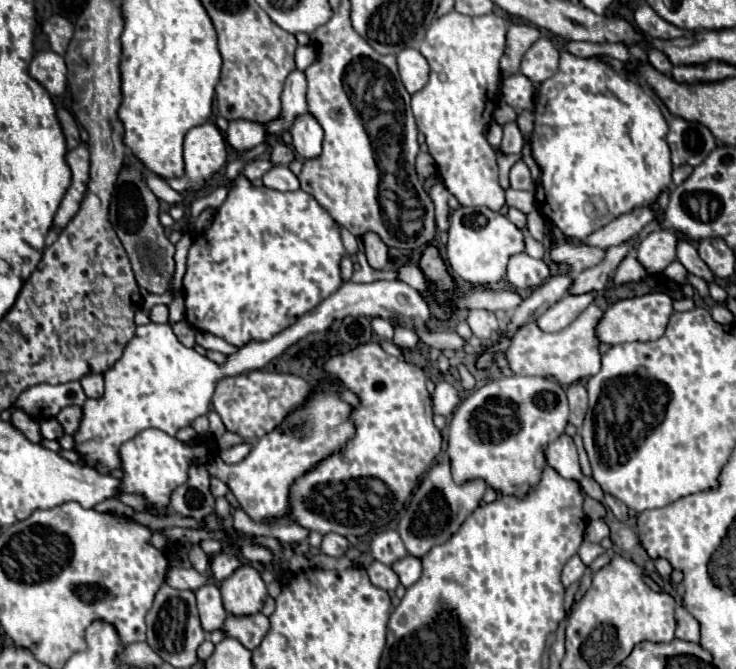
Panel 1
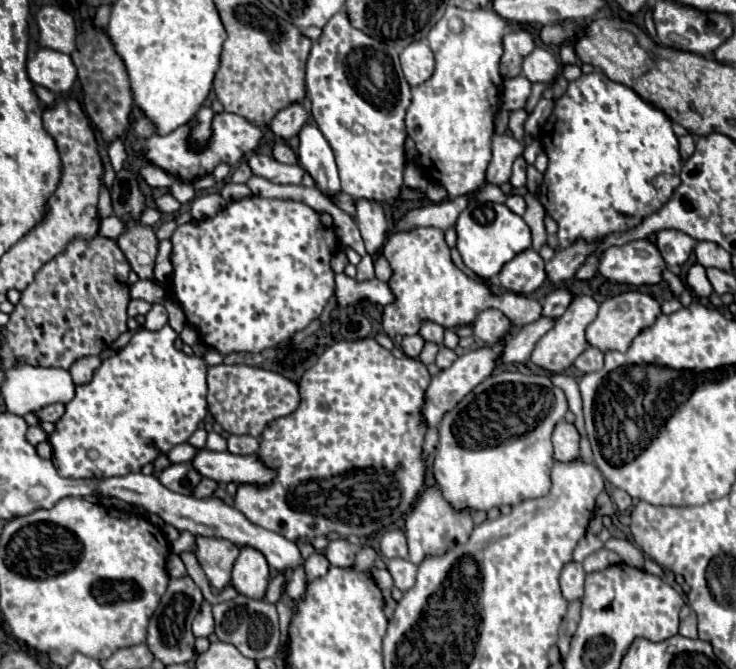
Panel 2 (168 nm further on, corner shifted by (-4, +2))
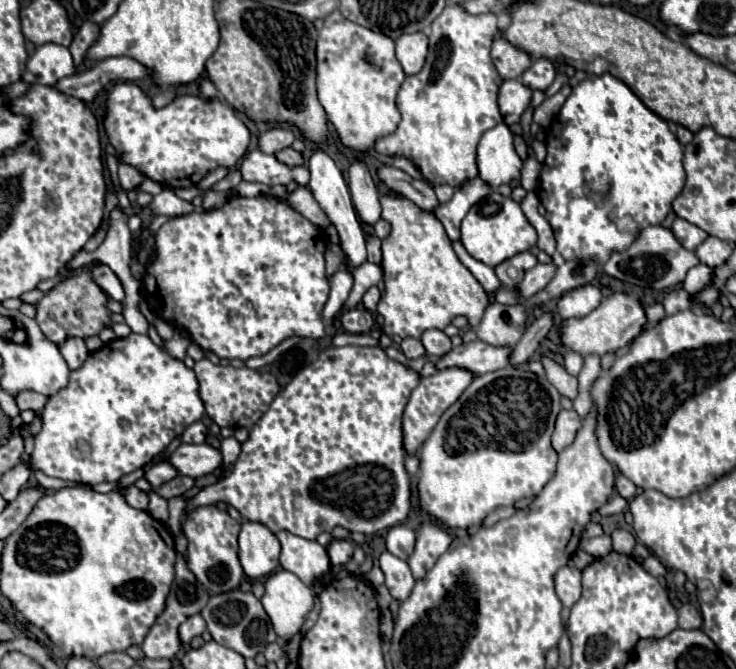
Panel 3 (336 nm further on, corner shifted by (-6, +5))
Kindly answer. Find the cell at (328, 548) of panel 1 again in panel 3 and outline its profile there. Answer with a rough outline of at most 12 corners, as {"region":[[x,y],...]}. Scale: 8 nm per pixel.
{"region":[[334,539],[328,545],[328,555],[334,567],[352,559],[354,543]]}

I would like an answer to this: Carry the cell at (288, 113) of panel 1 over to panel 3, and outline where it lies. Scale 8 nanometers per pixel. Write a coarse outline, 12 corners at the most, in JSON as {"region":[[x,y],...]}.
{"region":[[264,131],[258,135],[258,149],[274,155],[290,147],[294,133]]}

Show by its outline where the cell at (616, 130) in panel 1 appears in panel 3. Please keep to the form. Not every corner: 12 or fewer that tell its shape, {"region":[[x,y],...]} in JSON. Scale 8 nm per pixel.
{"region":[[620,79],[580,81],[536,195],[566,261],[660,225],[682,147]]}

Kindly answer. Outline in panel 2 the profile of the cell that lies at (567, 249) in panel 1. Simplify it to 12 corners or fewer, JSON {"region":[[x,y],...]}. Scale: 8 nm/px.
{"region":[[648,240],[610,246],[598,272],[616,282],[658,284],[666,262]]}

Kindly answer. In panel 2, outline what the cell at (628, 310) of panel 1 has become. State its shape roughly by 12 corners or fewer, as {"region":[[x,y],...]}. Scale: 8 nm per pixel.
{"region":[[636,290],[608,298],[586,328],[590,346],[628,350],[662,314]]}

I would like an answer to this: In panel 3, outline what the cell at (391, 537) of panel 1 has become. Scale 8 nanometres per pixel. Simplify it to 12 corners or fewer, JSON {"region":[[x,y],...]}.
{"region":[[406,525],[390,527],[386,549],[400,559],[412,555],[416,533]]}

